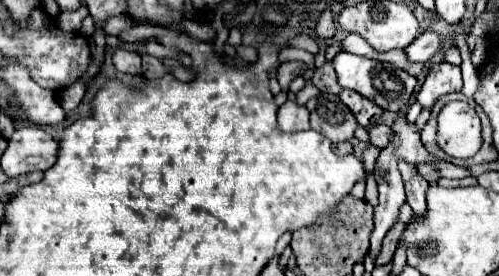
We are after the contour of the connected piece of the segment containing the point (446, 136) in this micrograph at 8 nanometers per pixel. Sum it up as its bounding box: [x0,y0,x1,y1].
[437,101,481,157]

